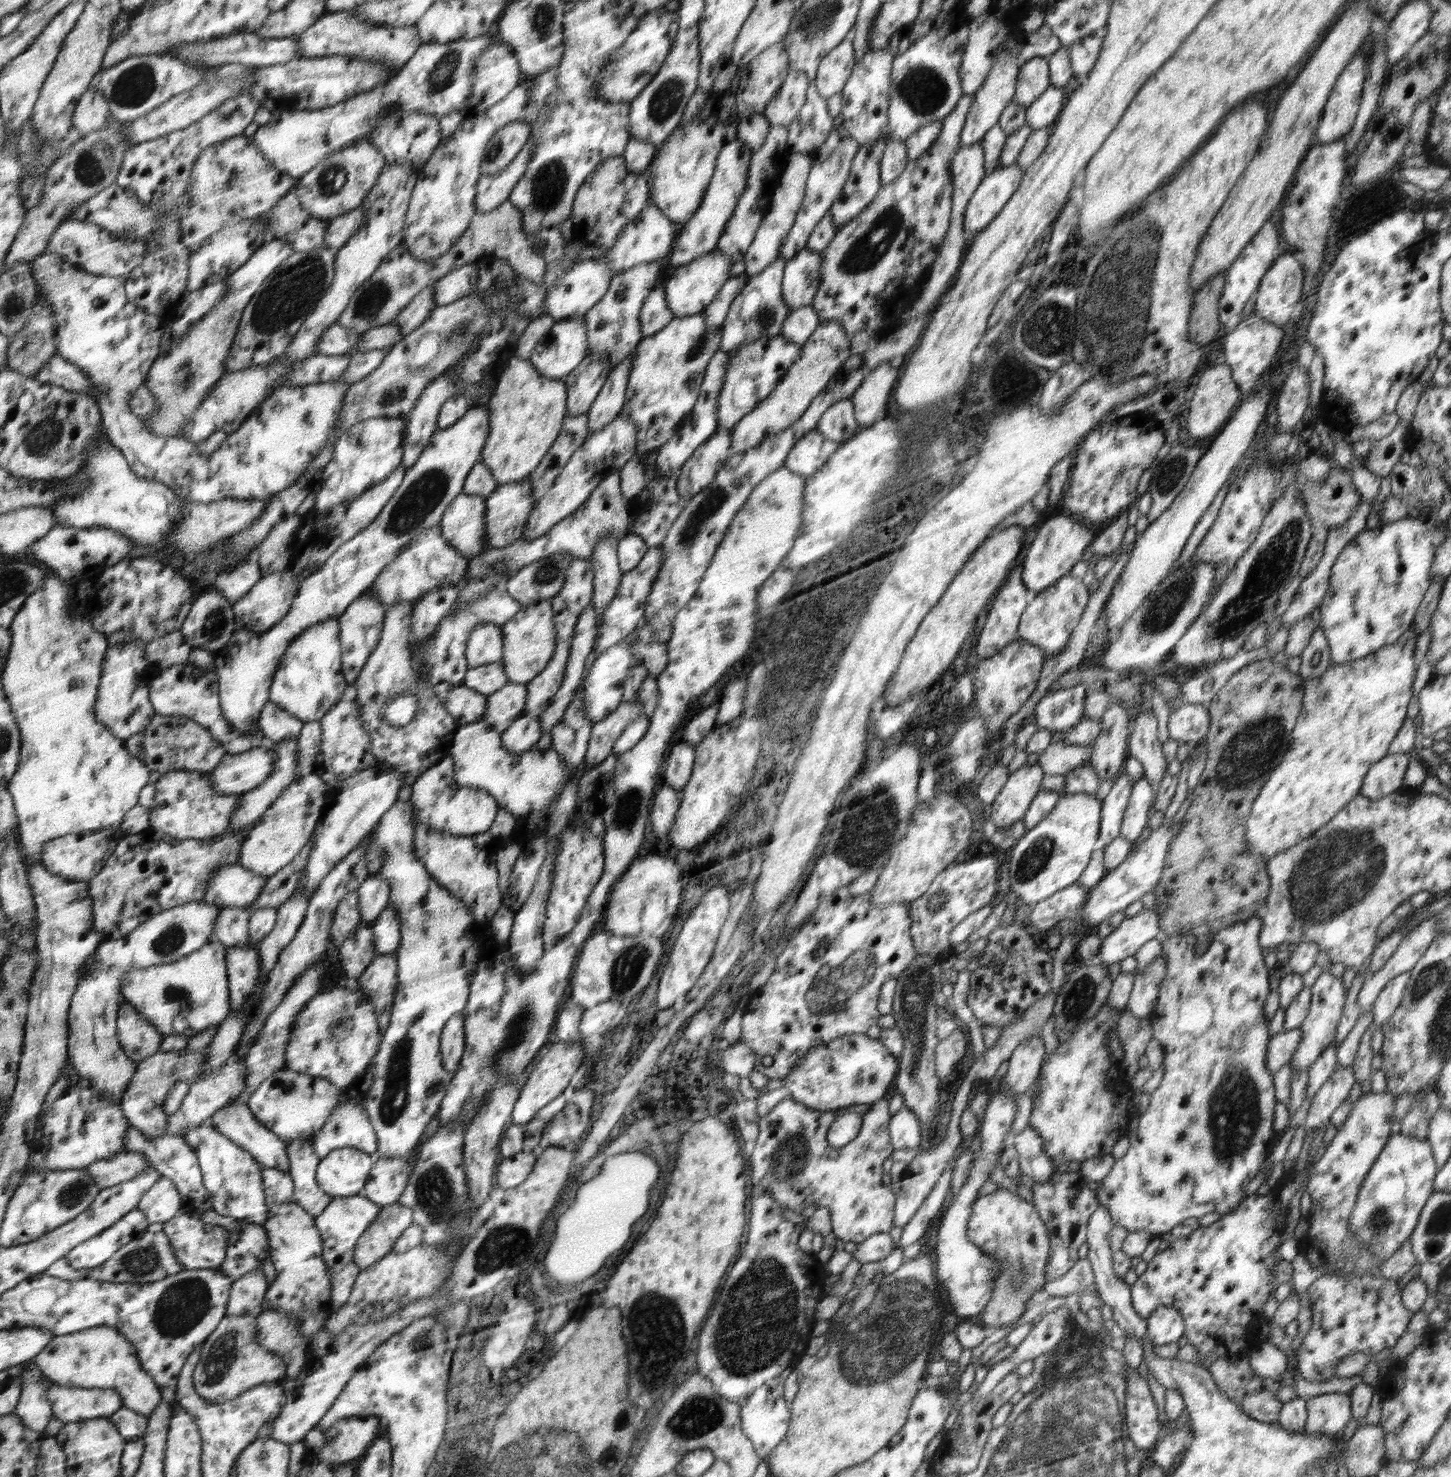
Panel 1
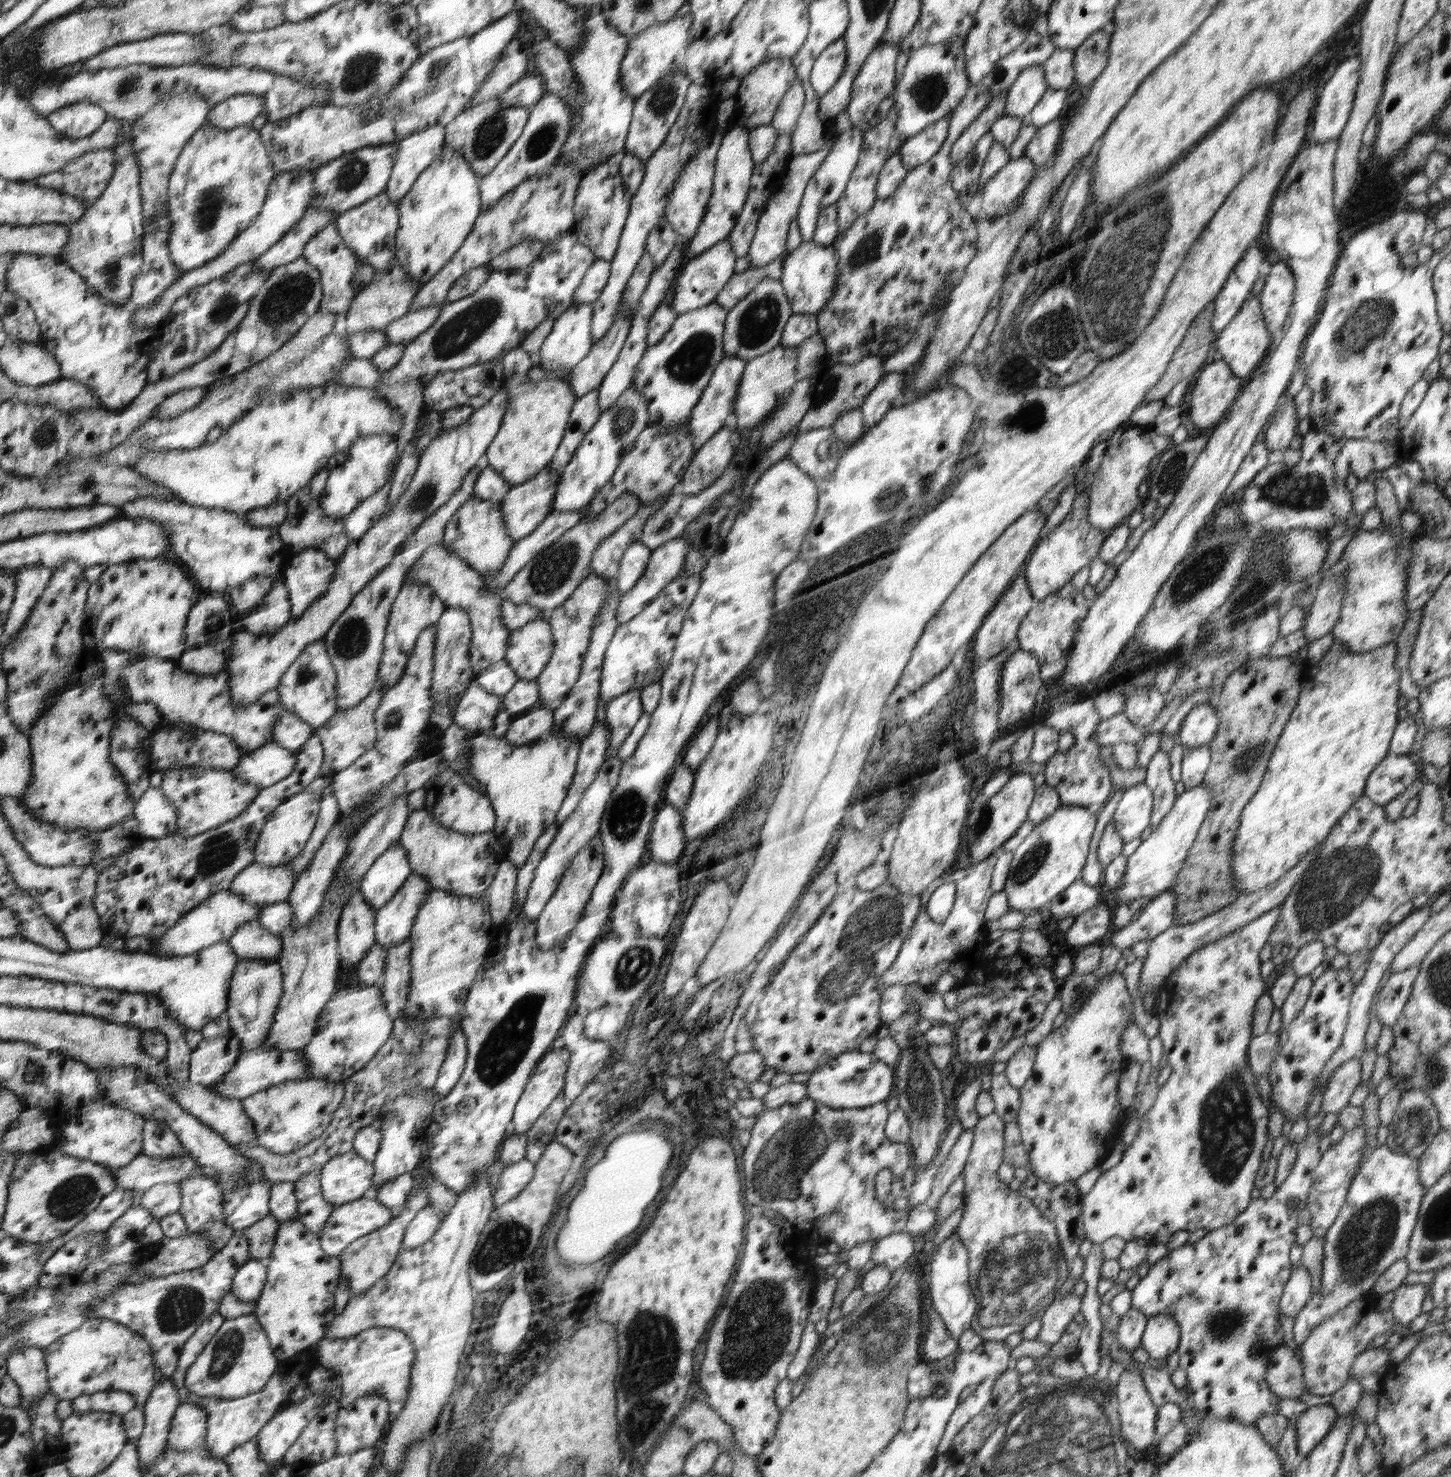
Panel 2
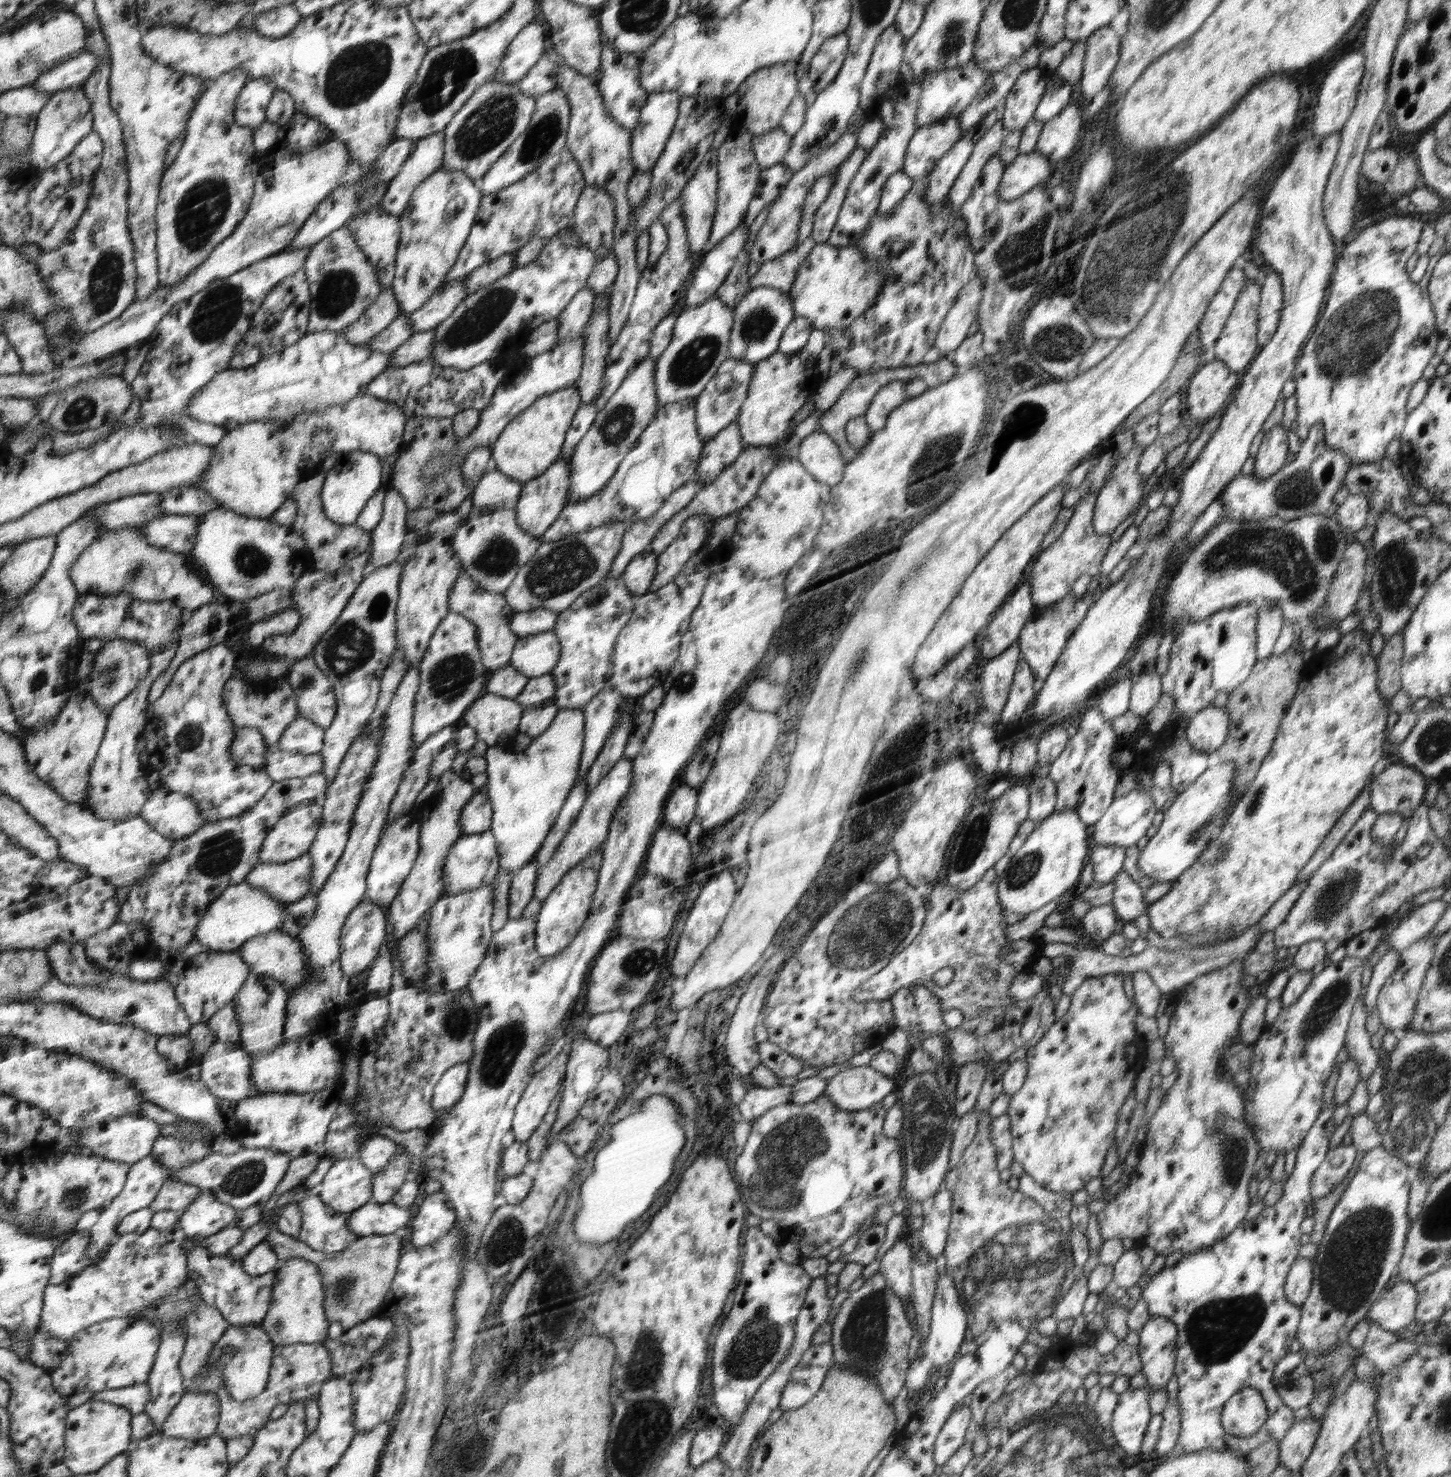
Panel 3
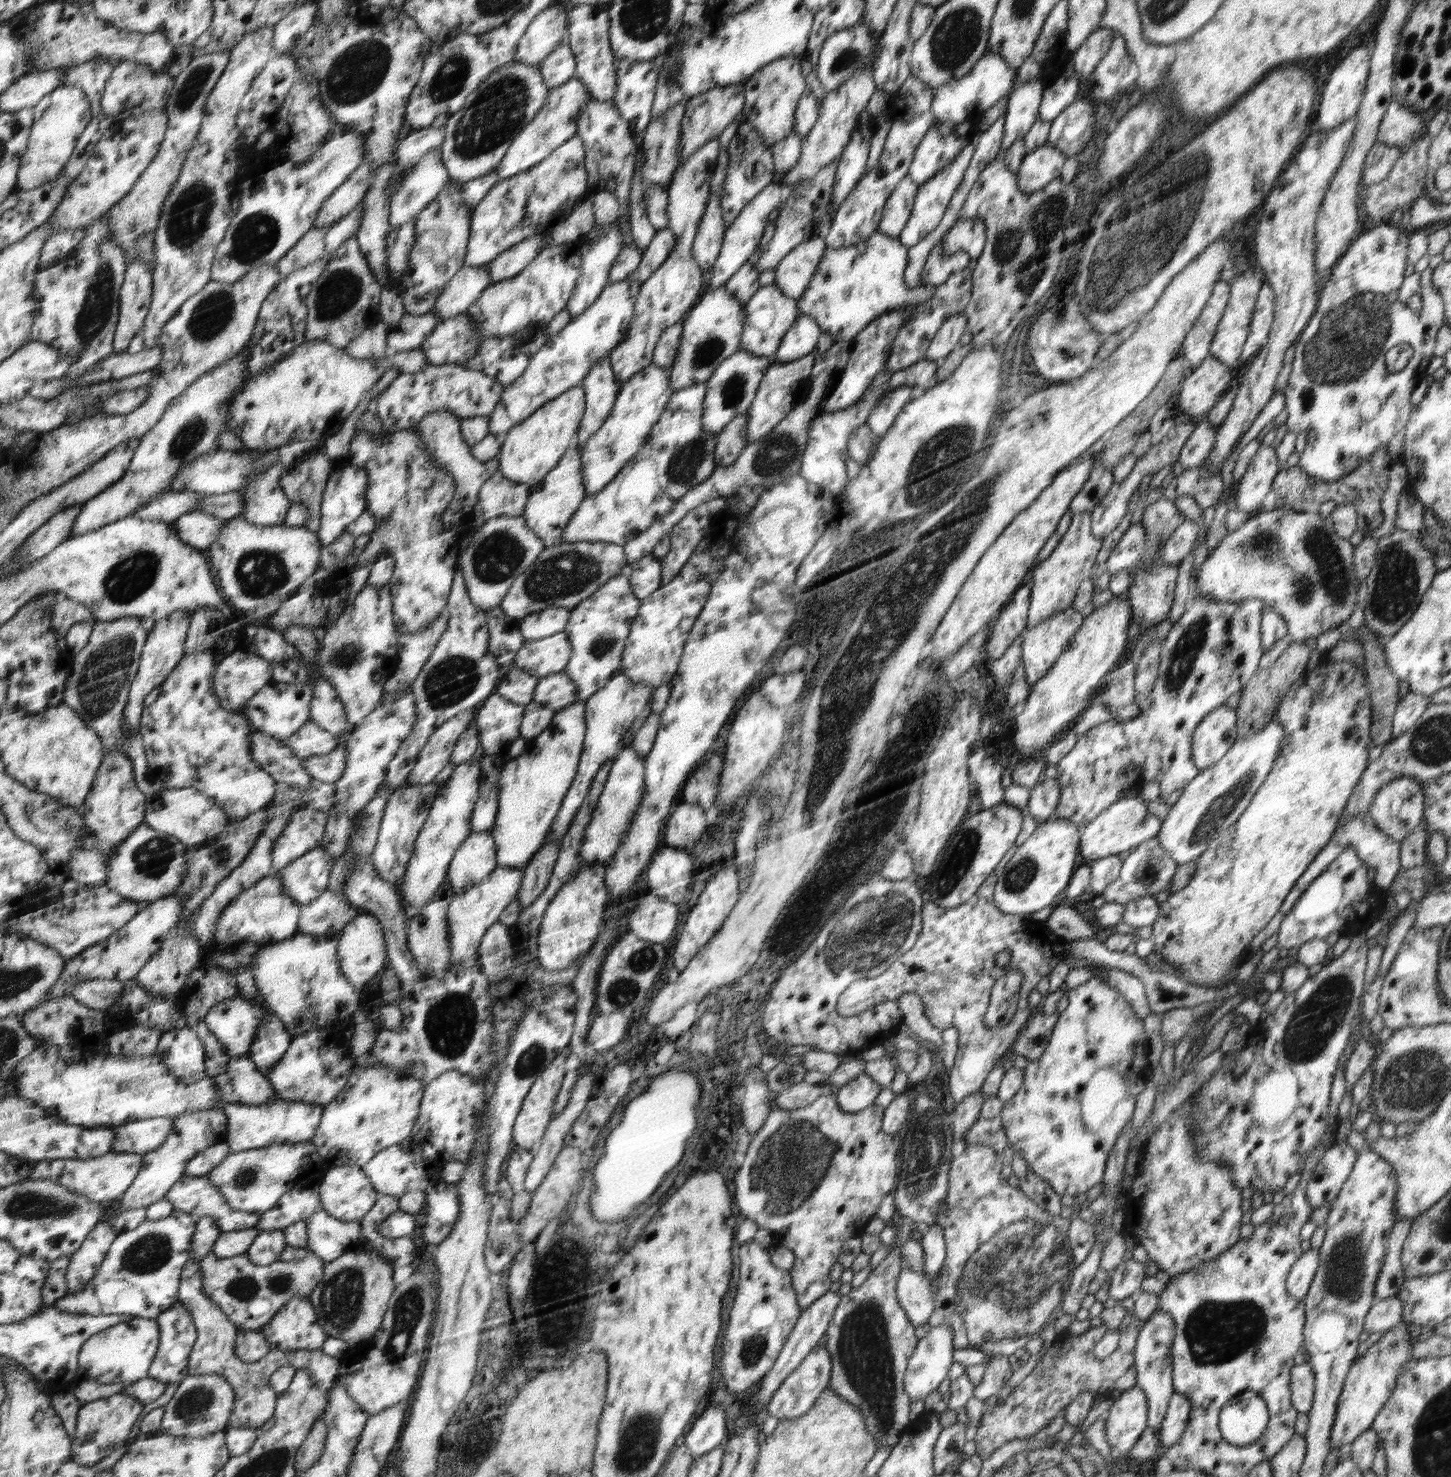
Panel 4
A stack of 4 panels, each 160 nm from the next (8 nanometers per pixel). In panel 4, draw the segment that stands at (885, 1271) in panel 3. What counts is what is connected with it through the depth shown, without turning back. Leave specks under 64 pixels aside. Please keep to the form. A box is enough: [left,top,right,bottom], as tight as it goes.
[896,1268,935,1327]

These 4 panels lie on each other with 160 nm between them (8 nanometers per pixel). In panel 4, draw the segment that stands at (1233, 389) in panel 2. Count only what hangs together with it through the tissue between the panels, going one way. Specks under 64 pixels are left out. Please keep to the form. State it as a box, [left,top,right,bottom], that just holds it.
[1180,356,1234,416]

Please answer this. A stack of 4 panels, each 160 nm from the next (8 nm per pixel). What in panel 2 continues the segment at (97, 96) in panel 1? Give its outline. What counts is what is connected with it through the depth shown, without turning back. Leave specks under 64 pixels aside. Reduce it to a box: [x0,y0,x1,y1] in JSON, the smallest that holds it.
[46,101,108,138]

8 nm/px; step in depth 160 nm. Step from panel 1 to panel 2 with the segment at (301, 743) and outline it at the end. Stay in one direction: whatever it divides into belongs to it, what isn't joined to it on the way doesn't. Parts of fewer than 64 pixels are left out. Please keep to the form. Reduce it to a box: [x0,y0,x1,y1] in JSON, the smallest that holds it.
[93,734,323,940]

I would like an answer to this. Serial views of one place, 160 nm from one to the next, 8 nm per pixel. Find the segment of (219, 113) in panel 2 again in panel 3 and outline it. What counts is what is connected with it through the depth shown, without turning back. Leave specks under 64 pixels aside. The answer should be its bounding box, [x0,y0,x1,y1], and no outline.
[235,78,278,130]

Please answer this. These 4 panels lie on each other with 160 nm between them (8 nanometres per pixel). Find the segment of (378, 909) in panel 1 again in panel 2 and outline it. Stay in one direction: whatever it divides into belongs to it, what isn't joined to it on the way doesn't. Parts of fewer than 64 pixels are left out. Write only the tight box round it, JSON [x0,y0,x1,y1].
[360,842,412,910]

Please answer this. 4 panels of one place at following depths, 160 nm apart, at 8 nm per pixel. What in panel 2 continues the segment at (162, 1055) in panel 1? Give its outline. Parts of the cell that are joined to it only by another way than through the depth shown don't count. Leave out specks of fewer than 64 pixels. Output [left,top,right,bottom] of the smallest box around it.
[143,1030,241,1159]

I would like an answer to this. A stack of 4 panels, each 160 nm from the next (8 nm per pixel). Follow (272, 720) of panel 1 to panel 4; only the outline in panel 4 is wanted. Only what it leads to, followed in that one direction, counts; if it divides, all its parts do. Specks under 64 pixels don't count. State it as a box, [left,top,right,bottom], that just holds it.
[282,720,337,759]

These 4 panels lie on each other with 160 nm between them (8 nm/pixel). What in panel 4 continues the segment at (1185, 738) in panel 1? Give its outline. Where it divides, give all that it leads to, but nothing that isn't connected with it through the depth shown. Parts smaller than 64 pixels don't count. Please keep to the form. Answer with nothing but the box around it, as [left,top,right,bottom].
[1191,706,1237,770]

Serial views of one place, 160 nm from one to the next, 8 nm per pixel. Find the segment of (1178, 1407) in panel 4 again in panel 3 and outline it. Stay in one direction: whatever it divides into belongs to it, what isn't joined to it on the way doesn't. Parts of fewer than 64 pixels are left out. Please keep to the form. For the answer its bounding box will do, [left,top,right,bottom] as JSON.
[1156,1377,1180,1456]

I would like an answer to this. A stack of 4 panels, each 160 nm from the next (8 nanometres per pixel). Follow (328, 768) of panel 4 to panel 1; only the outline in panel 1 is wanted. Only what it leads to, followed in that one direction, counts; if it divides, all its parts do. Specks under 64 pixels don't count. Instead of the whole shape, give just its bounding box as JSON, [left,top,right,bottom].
[204,747,275,795]

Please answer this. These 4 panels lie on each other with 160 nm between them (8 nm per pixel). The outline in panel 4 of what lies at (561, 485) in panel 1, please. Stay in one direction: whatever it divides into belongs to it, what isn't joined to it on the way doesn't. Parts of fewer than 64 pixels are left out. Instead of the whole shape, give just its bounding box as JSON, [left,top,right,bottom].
[579,362,673,496]

